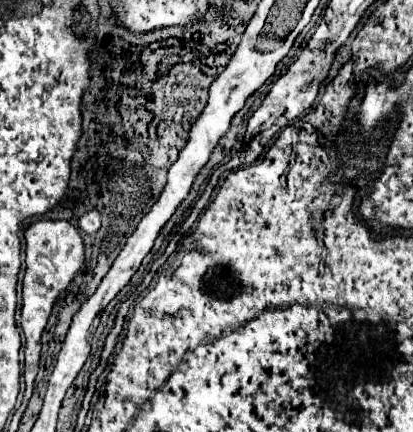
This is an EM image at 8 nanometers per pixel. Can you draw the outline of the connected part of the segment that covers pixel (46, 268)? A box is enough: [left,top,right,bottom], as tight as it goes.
[21,220,83,400]

